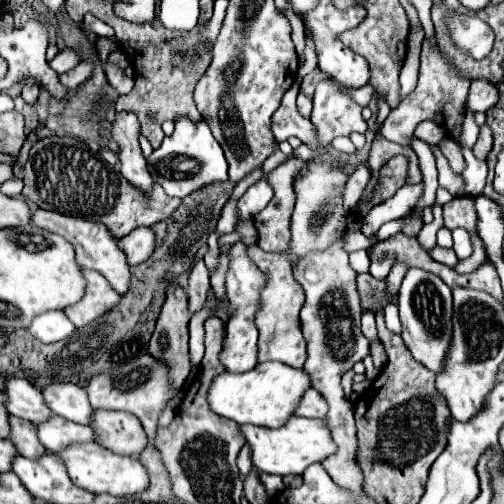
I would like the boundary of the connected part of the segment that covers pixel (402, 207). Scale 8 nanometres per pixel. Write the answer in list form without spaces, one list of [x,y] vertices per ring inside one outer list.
[[[414,184],[414,186],[402,186],[394,198],[374,206],[370,210],[370,214],[364,218],[364,226],[362,226],[362,232],[366,236],[374,236],[378,232],[378,228],[384,224],[384,222],[390,222],[390,220],[396,220],[396,218],[402,218],[406,216],[418,202],[422,194],[422,184]]]

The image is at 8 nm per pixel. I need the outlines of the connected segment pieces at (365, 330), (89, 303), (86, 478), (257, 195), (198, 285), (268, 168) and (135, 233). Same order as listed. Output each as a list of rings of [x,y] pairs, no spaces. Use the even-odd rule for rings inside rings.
[[[372,312],[362,314],[362,334],[370,340],[370,348],[378,342],[378,332],[376,332],[376,322],[374,322]]]
[[[82,270],[84,278],[86,278],[86,292],[84,298],[72,306],[64,308],[64,314],[70,318],[70,322],[76,328],[86,326],[88,322],[92,322],[94,318],[102,316],[104,312],[112,310],[118,302],[120,302],[120,294],[116,294],[108,280],[104,280],[98,272],[94,270]]]
[[[76,442],[76,444],[60,450],[58,456],[64,460],[70,480],[78,488],[84,488],[92,494],[108,492],[112,496],[128,496],[128,494],[136,494],[136,492],[142,492],[148,488],[146,468],[140,466],[140,462],[136,458],[114,454],[114,452],[98,446],[96,442]]]
[[[262,178],[260,182],[256,182],[254,186],[248,188],[248,192],[240,198],[238,202],[238,220],[248,220],[252,218],[256,212],[260,212],[268,202],[272,200],[272,188],[268,186],[268,182]]]
[[[196,262],[192,272],[190,272],[190,278],[188,278],[188,298],[190,298],[190,312],[198,312],[206,300],[206,292],[210,290],[210,274],[204,266],[204,262]],[[196,268],[202,268],[202,270],[196,270]]]
[[[280,150],[276,151],[271,156],[269,156],[263,163],[262,168],[263,168],[264,175],[270,173],[274,168],[276,168],[276,166],[284,162],[284,160],[288,160],[294,157],[295,156],[293,153],[290,155],[285,155]]]
[[[144,226],[136,228],[128,236],[120,238],[118,246],[124,250],[128,266],[136,266],[152,254],[152,250],[154,250],[154,232],[150,228],[144,228]]]

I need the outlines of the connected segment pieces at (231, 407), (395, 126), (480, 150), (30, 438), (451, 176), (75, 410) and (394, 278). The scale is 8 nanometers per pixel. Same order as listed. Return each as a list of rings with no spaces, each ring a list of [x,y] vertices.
[[[262,362],[250,372],[220,372],[210,386],[208,404],[212,412],[234,420],[236,424],[254,424],[266,428],[282,426],[296,410],[300,394],[310,388],[310,378],[304,370],[280,362]]]
[[[424,42],[422,56],[420,56],[418,84],[412,90],[412,94],[408,94],[408,98],[404,98],[400,102],[400,106],[388,114],[388,118],[382,124],[380,134],[390,142],[410,148],[414,128],[418,126],[418,122],[433,120],[448,130],[451,138],[460,144],[460,126],[464,120],[464,102],[468,98],[468,88],[470,88],[470,80],[458,78],[456,70],[448,64],[448,60],[442,56],[442,52],[438,48],[430,48],[428,42]]]
[[[484,123],[480,126],[478,140],[472,151],[476,157],[486,159],[492,149],[492,131],[490,127]]]
[[[10,416],[10,436],[8,436],[8,440],[12,440],[18,454],[26,456],[26,458],[38,458],[46,452],[44,446],[38,442],[34,424],[28,422],[28,420],[16,418],[16,416]]]
[[[430,144],[430,148],[432,148],[436,164],[438,164],[438,182],[440,182],[440,186],[446,188],[454,196],[462,196],[464,194],[464,182],[462,182],[462,178],[452,172],[448,160],[444,158],[444,154],[440,152],[440,148],[436,144]]]
[[[52,382],[42,388],[42,394],[44,394],[48,408],[54,414],[64,416],[66,420],[72,420],[76,424],[90,422],[94,408],[90,406],[84,388],[72,382]]]
[[[398,262],[398,264],[392,266],[392,270],[388,274],[388,292],[392,292],[392,294],[398,292],[400,282],[402,282],[402,278],[404,278],[406,272],[408,272],[408,264],[406,262]]]

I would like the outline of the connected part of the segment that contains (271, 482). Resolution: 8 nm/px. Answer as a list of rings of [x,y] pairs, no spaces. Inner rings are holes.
[[[260,474],[260,480],[264,484],[264,488],[268,490],[268,496],[274,498],[276,494],[280,494],[284,490],[284,484],[282,484],[282,478],[280,476],[272,476],[272,474]]]

